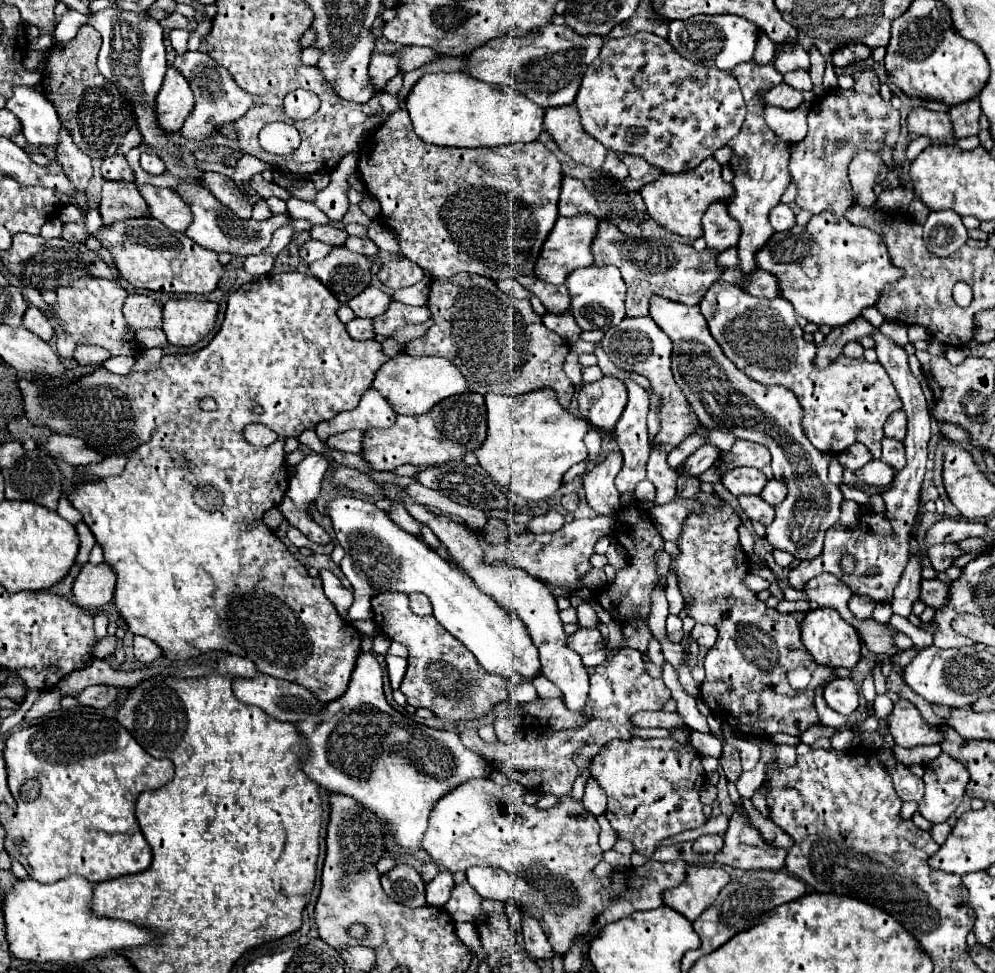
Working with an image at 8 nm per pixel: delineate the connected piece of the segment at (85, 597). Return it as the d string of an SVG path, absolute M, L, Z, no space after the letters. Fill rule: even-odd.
M87 562L73 582L73 600L79 608L89 612L101 610L113 600L113 584L115 576L109 572L107 564L93 566Z

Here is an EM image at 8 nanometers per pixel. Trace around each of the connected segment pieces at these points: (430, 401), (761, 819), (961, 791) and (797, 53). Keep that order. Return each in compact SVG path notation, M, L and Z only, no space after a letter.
M397 354L381 366L373 386L393 404L393 408L397 408L399 414L425 414L441 400L469 392L469 384L465 376L461 376L459 368L441 356L413 358L409 354Z
M743 800L743 806L745 806L745 810L747 810L751 822L755 824L755 828L765 836L765 840L767 840L769 844L773 844L773 846L777 846L777 848L783 848L783 850L789 850L789 848L793 846L791 836L789 836L785 830L781 830L777 824L773 824L769 818L765 818L765 816L753 806L751 800Z
M941 752L925 768L923 784L925 796L919 802L919 812L925 820L939 824L945 822L961 804L969 784L969 772L961 762Z
M793 44L791 48L783 46L775 54L773 66L779 74L787 74L787 72L793 72L793 70L799 70L799 68L807 70L809 68L809 54L801 44Z

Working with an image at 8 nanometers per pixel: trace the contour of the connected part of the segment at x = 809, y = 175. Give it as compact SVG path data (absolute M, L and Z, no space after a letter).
M857 70L853 74L853 82L855 84L851 90L837 88L815 96L807 116L809 132L805 140L791 146L789 170L799 188L795 202L811 214L829 210L835 212L835 216L843 216L853 206L851 184L847 180L847 168L853 156L859 150L879 154L885 146L895 150L899 140L899 110L881 98L875 70Z

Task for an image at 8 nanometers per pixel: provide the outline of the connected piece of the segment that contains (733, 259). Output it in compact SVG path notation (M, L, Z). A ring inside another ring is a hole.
M733 248L721 252L721 256L719 256L717 260L719 260L717 264L719 264L721 270L727 270L727 268L731 268L731 266L737 266L737 254L733 252Z

